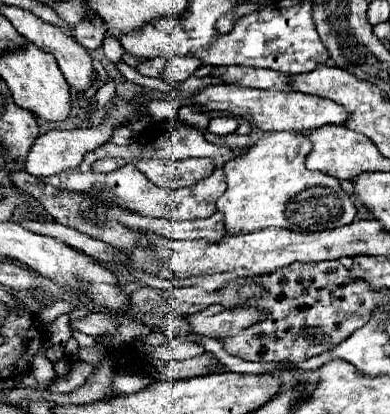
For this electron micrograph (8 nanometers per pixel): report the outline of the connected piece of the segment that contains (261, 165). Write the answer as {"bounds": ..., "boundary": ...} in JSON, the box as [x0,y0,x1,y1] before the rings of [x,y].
{"bounds":[217,132,357,234],"boundary":[[[269,132],[223,166],[223,172],[227,176],[227,192],[217,200],[217,212],[223,212],[225,216],[227,234],[255,232],[269,226],[279,226],[295,232],[311,232],[339,228],[353,222],[357,208],[353,198],[339,186],[339,180],[323,172],[311,172],[305,168],[305,156],[309,154],[309,150],[311,142],[301,132]]]}

